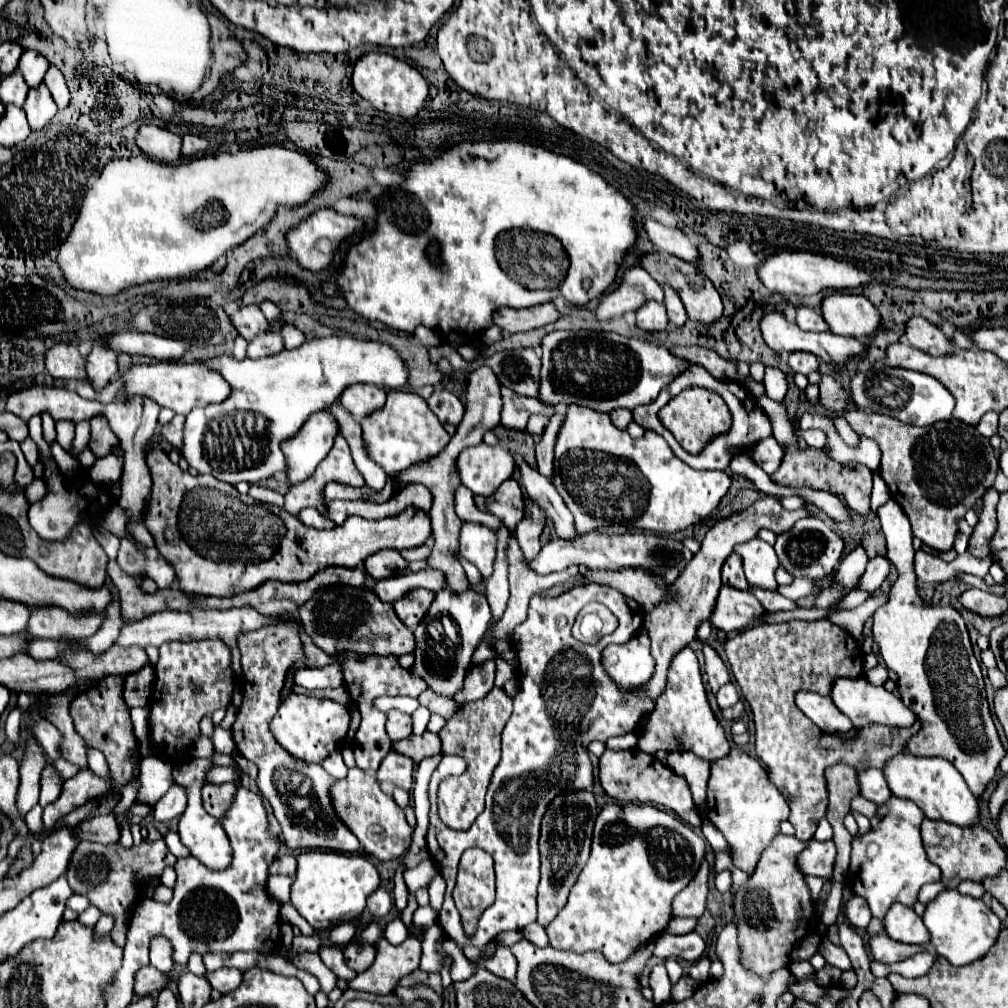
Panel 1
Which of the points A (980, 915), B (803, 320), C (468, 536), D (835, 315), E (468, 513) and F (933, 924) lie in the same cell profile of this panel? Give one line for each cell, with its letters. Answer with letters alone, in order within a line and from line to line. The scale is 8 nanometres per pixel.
A F
B
C
D
E

